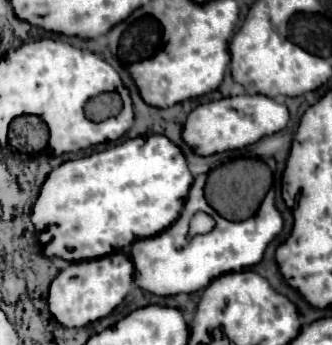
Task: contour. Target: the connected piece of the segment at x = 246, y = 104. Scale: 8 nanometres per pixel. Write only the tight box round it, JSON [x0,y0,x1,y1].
[183,95,289,155]

